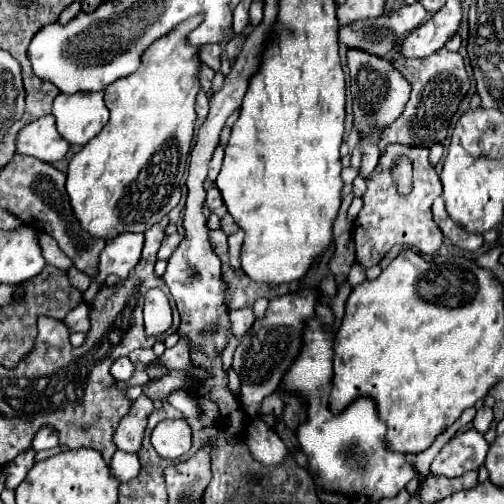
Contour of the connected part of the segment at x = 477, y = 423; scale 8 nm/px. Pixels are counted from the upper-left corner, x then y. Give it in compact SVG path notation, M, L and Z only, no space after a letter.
M483 406L482 408L476 411L476 415L473 419L473 427L480 431L480 433L485 433L492 421L494 420L494 415L492 408Z

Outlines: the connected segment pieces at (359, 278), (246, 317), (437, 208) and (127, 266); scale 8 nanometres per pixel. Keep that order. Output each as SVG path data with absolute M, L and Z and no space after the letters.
M354 261L352 263L352 269L350 269L350 273L348 273L348 283L350 285L358 285L358 283L362 283L366 279L366 269L358 263L358 261Z
M236 309L236 311L232 311L232 331L234 331L236 339L242 339L244 333L252 327L254 321L256 321L256 317L254 317L252 309Z
M436 199L436 203L432 205L432 215L436 225L442 229L442 233L460 249L466 251L476 251L482 247L482 235L474 235L474 233L466 233L460 225L452 223L452 219L448 219L448 213L444 211L444 201Z
M124 233L116 239L110 239L100 255L100 275L98 281L104 281L108 275L128 277L130 269L136 267L142 253L144 235L142 233Z

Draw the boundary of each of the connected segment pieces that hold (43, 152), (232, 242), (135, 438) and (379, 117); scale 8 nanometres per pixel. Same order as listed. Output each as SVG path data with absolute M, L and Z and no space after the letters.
M46 115L20 131L16 151L38 157L46 163L56 163L66 157L66 153L70 151L70 143L56 131L54 117Z
M238 231L238 233L234 233L234 235L228 237L228 245L230 245L230 249L228 249L228 253L230 253L230 265L232 265L234 269L240 267L242 243L244 243L244 231Z
M140 395L130 411L120 419L116 431L114 431L114 445L126 453L136 453L142 447L142 437L144 437L144 427L148 421L150 411L154 409L152 399L146 395Z
M348 51L348 69L350 69L350 93L352 93L352 109L354 109L354 127L360 135L360 149L362 149L362 165L360 175L368 177L374 167L378 165L380 157L380 133L384 127L394 123L410 97L412 85L392 67L386 59L376 59L374 55L364 55L364 51Z

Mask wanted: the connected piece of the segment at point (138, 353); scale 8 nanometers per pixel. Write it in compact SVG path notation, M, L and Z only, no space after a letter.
M136 349L136 351L130 353L130 361L134 365L138 365L138 363L150 363L154 359L156 359L156 355L154 355L152 349Z

